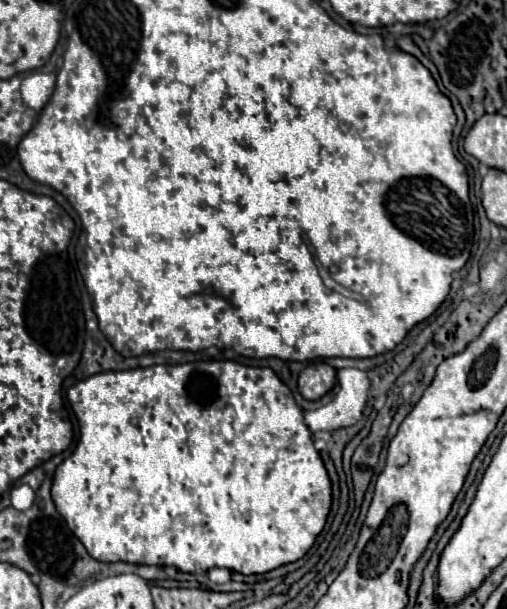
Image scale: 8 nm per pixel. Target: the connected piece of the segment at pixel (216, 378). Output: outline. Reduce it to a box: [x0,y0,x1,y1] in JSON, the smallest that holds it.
[51,361,331,575]

